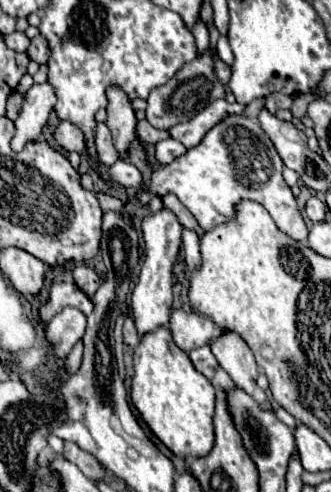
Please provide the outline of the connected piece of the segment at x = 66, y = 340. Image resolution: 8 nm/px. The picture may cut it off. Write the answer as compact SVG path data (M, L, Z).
M64 308L60 314L56 314L46 328L46 338L54 344L54 354L58 358L68 356L72 346L82 340L84 328L86 316L78 308Z

